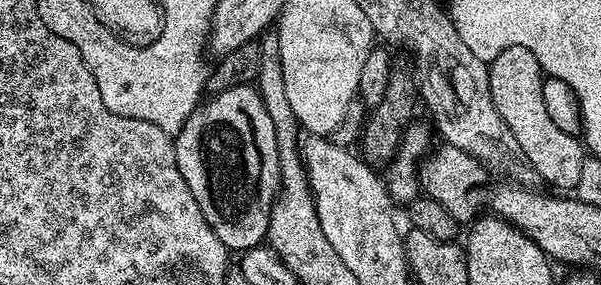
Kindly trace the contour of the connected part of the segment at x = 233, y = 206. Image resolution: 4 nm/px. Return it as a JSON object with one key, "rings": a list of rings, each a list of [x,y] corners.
{"rings":[[[256,85],[227,88],[206,97],[173,138],[173,147],[177,167],[183,172],[183,180],[187,180],[187,188],[191,188],[191,196],[195,196],[195,204],[199,204],[207,224],[211,224],[211,232],[219,236],[225,249],[244,252],[262,245],[269,232],[269,214],[281,188],[281,169],[275,124],[271,124],[271,116],[267,116],[267,108]]]}

